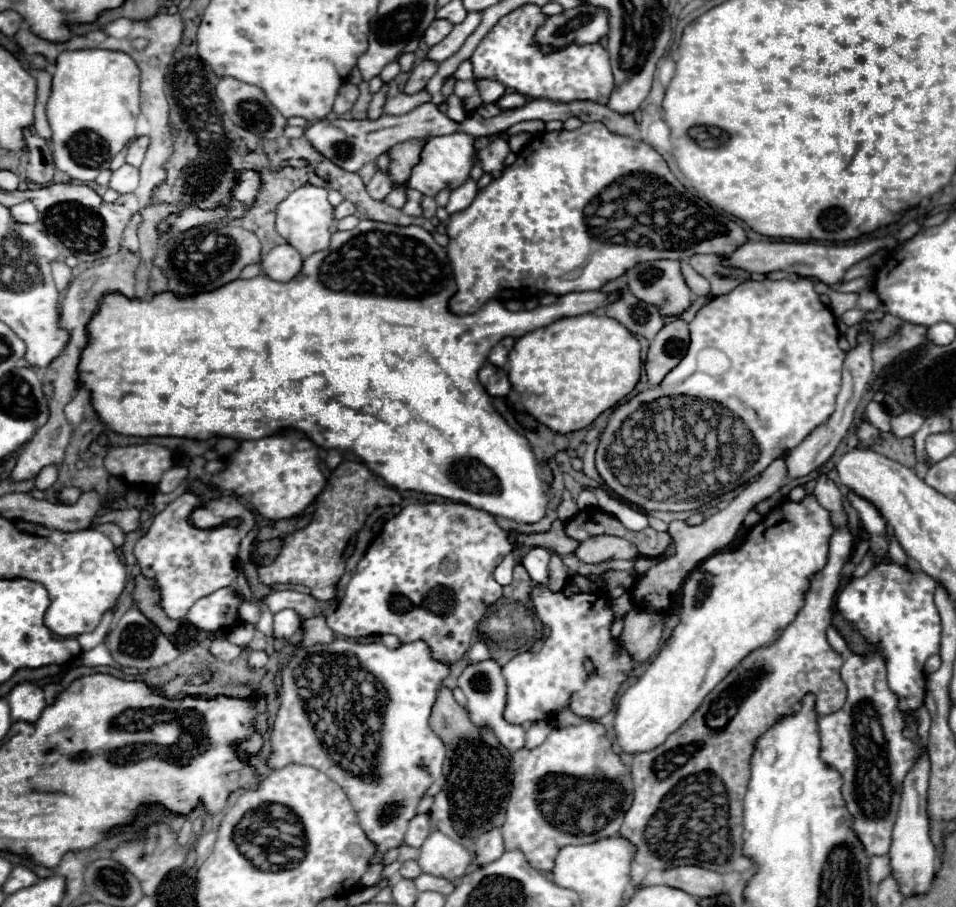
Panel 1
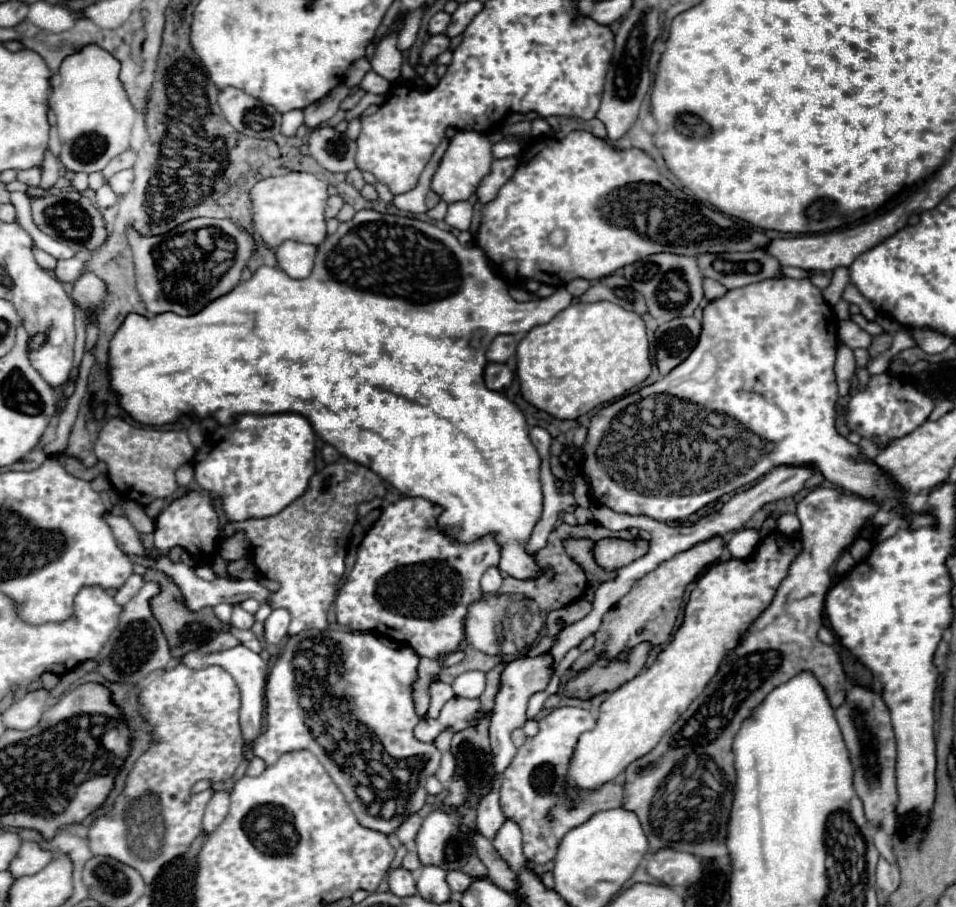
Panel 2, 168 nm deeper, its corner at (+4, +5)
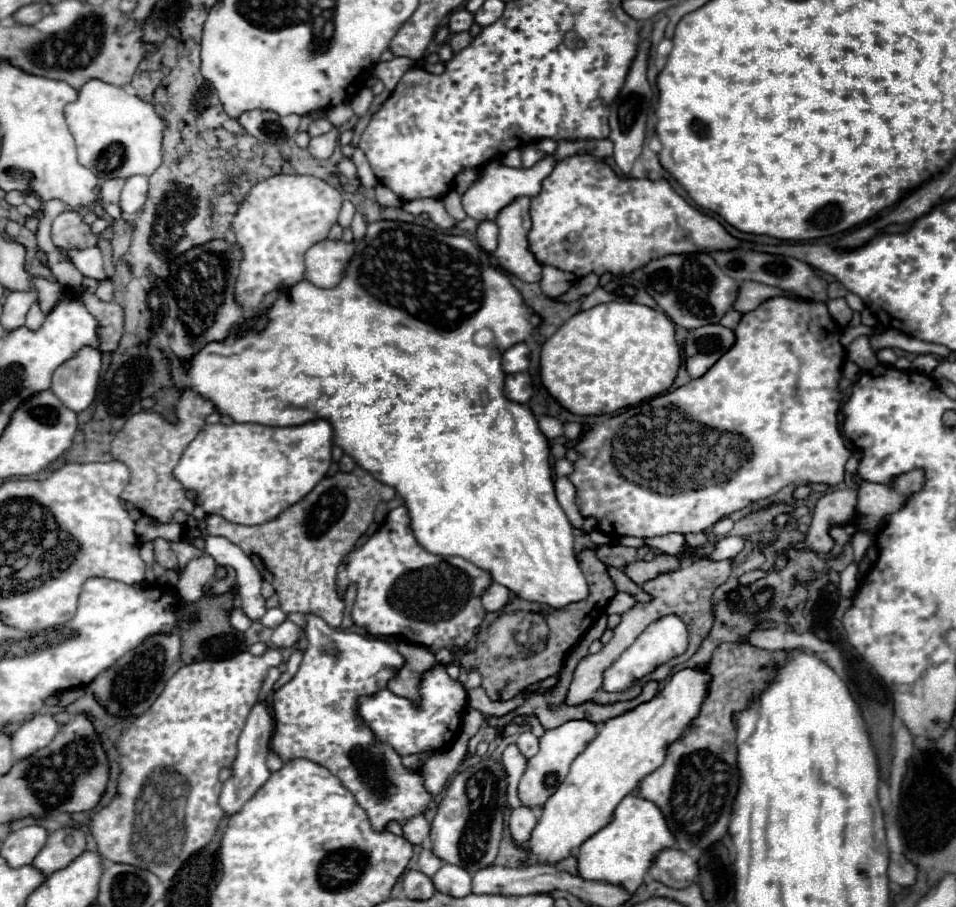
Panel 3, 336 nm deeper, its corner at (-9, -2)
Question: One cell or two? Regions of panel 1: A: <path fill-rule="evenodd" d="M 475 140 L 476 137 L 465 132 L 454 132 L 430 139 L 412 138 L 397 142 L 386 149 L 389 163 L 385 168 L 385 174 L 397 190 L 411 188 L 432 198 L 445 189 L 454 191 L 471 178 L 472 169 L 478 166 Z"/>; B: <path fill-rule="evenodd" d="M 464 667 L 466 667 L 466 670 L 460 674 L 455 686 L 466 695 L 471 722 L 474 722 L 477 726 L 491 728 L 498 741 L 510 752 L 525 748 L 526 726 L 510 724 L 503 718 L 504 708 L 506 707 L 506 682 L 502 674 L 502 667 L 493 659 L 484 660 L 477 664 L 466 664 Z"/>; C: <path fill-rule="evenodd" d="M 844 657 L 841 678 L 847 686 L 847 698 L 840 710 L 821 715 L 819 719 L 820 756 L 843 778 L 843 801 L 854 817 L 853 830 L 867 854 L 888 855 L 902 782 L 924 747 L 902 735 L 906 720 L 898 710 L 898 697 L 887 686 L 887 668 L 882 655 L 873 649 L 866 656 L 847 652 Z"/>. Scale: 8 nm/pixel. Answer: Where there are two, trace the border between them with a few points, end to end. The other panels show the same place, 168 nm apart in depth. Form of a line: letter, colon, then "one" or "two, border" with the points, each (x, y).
A: two, border (427, 139), (421, 149), (420, 161), (411, 170), (407, 183), (409, 187)
B: one
C: one

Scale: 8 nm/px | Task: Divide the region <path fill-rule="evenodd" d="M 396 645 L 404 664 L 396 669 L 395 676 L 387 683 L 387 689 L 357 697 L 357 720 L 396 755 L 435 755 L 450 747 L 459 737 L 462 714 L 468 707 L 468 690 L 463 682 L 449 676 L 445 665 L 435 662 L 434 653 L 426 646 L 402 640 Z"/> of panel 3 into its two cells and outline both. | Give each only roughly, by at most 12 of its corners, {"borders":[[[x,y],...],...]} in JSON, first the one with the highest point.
{"borders":[[[402,640],[404,664],[387,689],[418,702],[420,676],[436,664],[426,646]],[[436,663],[418,702],[389,689],[356,717],[396,755],[435,755],[459,737],[463,682]]]}

